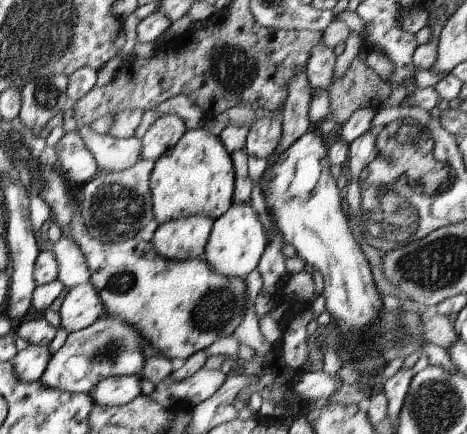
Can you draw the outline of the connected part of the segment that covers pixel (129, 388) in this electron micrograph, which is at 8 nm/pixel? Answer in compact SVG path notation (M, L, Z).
M111 376L99 380L87 394L95 402L95 406L103 408L117 408L125 406L133 398L141 394L139 382L141 376Z

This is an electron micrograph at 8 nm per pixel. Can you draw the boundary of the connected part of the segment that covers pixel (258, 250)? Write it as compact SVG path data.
M231 206L223 216L213 220L203 260L211 268L211 272L227 278L239 278L245 280L255 268L259 268L261 256L267 248L267 232L263 230L261 220L257 218L257 212L253 206Z

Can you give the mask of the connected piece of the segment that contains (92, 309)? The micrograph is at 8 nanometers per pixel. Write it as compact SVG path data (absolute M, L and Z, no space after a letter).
M91 282L71 288L59 308L61 328L67 330L67 334L89 328L103 314L105 306Z

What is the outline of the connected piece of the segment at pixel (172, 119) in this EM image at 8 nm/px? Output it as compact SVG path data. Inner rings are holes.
M167 114L157 118L151 128L145 132L141 138L143 150L141 150L141 160L157 160L161 154L165 154L169 148L173 148L181 136L187 130L183 128L183 122L177 114Z

